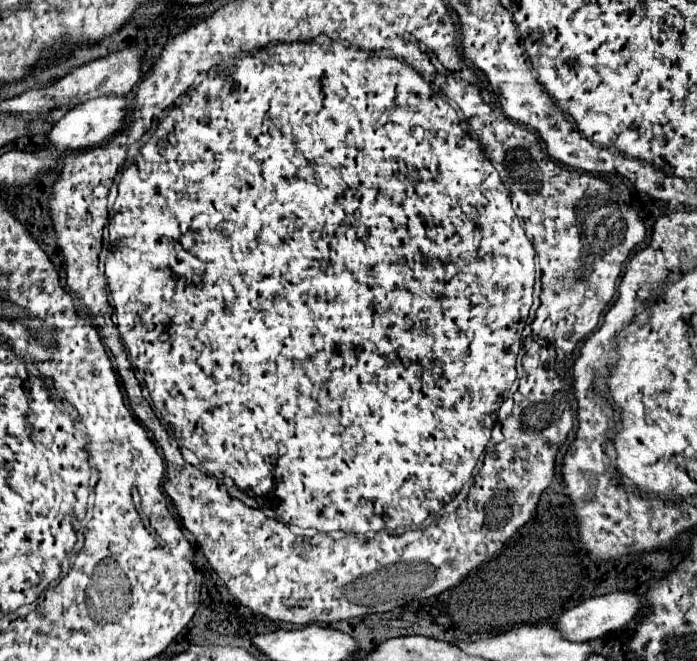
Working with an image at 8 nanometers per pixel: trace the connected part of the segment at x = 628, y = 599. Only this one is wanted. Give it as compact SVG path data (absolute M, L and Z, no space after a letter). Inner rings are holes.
M613 592L613 594L605 594L605 596L597 596L597 598L589 598L577 606L573 606L571 610L563 612L557 622L555 628L559 630L561 638L565 640L575 640L575 642L589 642L593 638L605 636L613 630L623 628L627 622L633 620L633 616L637 614L639 602L637 596L631 592Z

